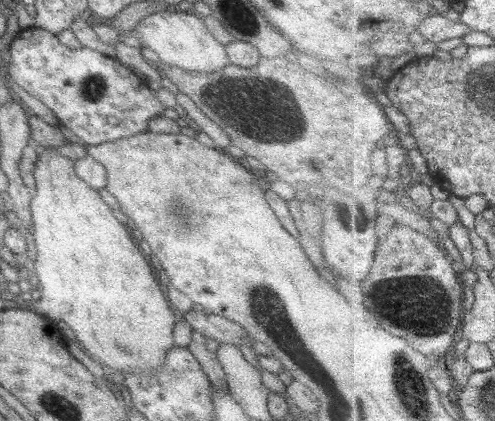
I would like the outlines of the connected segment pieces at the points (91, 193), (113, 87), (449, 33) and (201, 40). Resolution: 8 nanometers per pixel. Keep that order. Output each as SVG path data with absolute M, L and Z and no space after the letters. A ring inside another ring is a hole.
M53 148L52 150L43 150L35 161L33 176L36 189L30 200L30 214L32 226L35 230L33 231L32 238L36 246L36 257L33 259L34 269L32 274L38 278L40 297L36 303L28 303L25 304L25 306L31 309L31 311L62 325L70 334L70 337L83 348L90 358L95 360L95 362L100 362L105 370L120 370L124 375L127 373L145 373L145 375L147 375L147 373L155 373L157 369L161 369L165 351L175 346L172 336L175 318L162 288L162 278L159 278L159 276L153 278L151 268L149 268L150 262L147 262L145 254L143 254L140 248L137 248L137 246L133 244L133 240L131 240L127 228L117 222L117 218L113 216L112 210L108 208L109 204L99 197L97 189L89 187L87 183L77 177L75 171L73 171L72 159L57 154L56 150L53 150Z
M33 26L19 30L11 39L8 49L8 75L12 82L43 103L55 115L59 124L86 145L97 146L103 142L145 133L148 131L147 121L153 118L162 120L164 107L155 98L155 91L148 87L146 80L135 76L114 57L83 46L79 49L68 49L58 41L56 35Z
M433 15L426 17L419 25L417 39L437 43L443 40L453 40L453 38L461 39L471 31L471 27L461 20L447 21L443 15Z
M162 10L147 14L133 26L133 33L140 39L142 46L150 48L161 62L187 72L216 72L229 65L225 47L211 35L203 19L191 10Z

